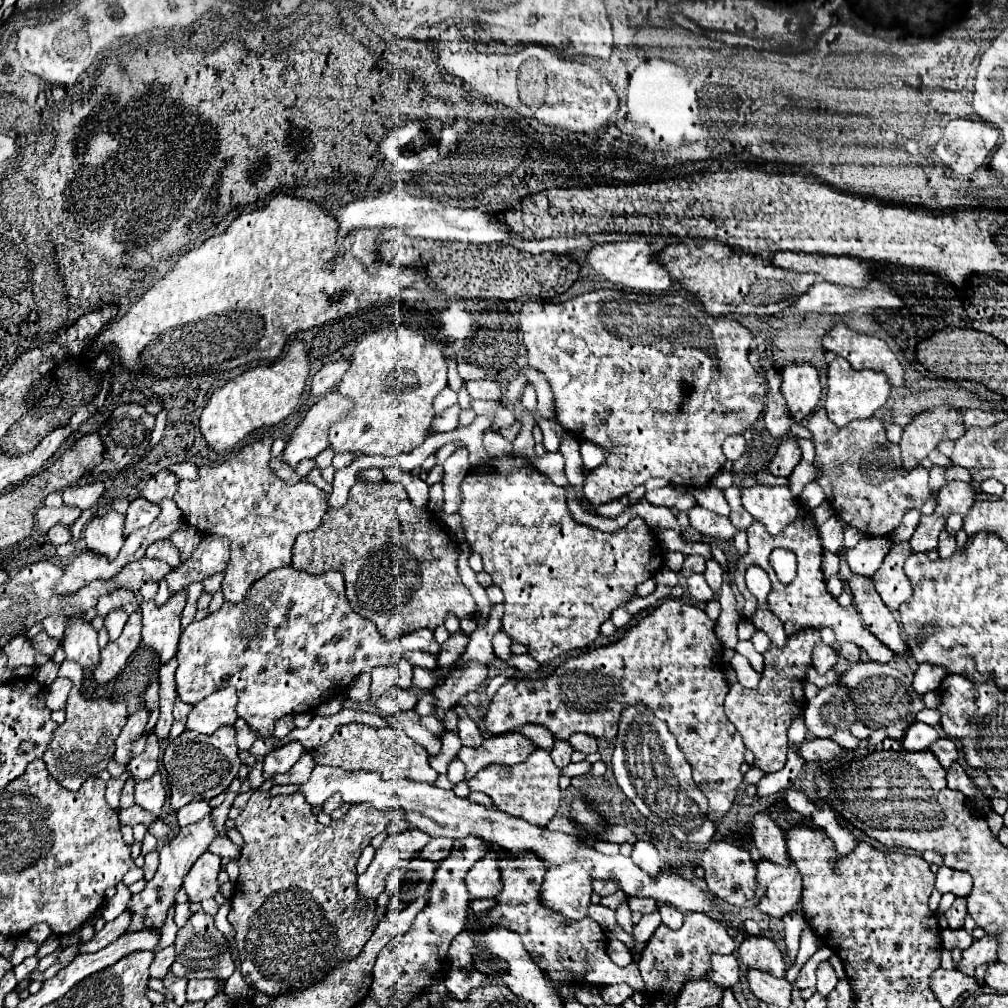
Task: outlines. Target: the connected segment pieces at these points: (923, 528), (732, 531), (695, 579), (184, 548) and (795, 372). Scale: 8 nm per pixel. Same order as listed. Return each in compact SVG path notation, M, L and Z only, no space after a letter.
M923 515L919 525L917 525L917 531L913 533L911 537L911 549L913 553L927 553L931 549L937 547L937 537L939 537L939 531L943 529L945 525L945 517L935 517L933 515Z
M699 505L689 509L689 521L699 533L711 539L719 539L719 541L731 541L739 533L739 529L729 521L729 517L721 517Z
M691 575L689 577L689 595L693 601L697 603L707 603L713 599L713 591L711 587L705 583L705 577L703 575Z
M183 523L173 535L171 535L171 543L179 549L181 553L181 561L187 561L191 557L191 553L197 549L199 541L203 539L203 533L199 533L199 529Z
M791 363L781 369L781 393L787 399L791 417L799 423L809 417L821 399L819 371L809 363Z

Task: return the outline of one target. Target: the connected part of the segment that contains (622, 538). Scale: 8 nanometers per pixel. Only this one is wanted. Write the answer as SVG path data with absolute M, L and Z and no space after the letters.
M477 467L477 469L471 469L469 475L463 479L463 483L461 483L461 495L463 495L463 501L461 501L461 507L459 507L459 515L461 515L461 525L463 525L467 543L469 543L473 553L481 555L485 571L493 577L493 583L499 585L503 595L505 595L503 629L505 629L505 633L513 641L523 643L529 649L529 655L537 663L545 663L545 661L549 661L553 657L559 657L559 655L565 655L569 651L585 649L585 647L593 645L595 639L601 635L601 625L611 617L611 613L617 607L629 603L633 597L637 597L637 585L647 581L649 577L653 577L659 571L659 567L661 567L661 549L659 549L659 543L657 543L653 531L645 525L643 519L639 519L639 517L631 519L625 529L619 529L615 533L603 533L599 529L591 529L587 525L575 523L573 517L567 511L567 501L565 501L565 495L563 495L563 487L553 485L551 479L547 475L541 475L539 471L525 471L525 467L523 467L523 469L515 469L515 471L507 471L507 473L503 471L501 473L497 469Z

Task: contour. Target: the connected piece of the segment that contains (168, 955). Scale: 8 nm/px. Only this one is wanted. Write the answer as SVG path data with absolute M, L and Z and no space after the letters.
M171 945L171 947L167 947L167 949L163 949L161 953L155 955L151 969L149 969L149 973L151 973L149 977L151 979L163 979L167 975L169 967L173 965L173 961L175 961L175 947Z

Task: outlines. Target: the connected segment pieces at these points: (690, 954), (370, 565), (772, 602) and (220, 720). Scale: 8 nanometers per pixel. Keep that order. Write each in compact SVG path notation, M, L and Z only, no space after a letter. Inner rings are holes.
M685 913L685 923L681 929L671 931L661 925L651 939L647 941L645 949L641 951L641 961L637 963L643 981L647 983L647 995L651 997L667 997L669 989L675 981L695 981L707 979L711 975L711 955L713 953L733 953L735 943L729 935L725 925L709 919L703 913Z
M357 481L349 491L349 499L341 509L327 511L321 525L315 531L297 535L293 545L293 567L313 575L337 569L345 575L347 599L361 617L371 619L385 639L399 639L405 633L413 633L421 627L435 629L443 625L447 613L465 617L475 613L475 601L469 589L463 585L457 573L457 543L447 537L437 519L427 509L415 507L403 485L383 483L361 483Z
M801 509L799 517L787 525L781 533L777 535L771 535L767 533L765 525L763 523L751 523L751 527L747 529L747 537L749 537L749 553L739 557L737 561L737 567L735 567L735 573L733 573L733 581L735 585L739 587L739 591L743 593L745 597L745 617L751 617L757 609L757 599L749 593L747 585L745 585L745 571L747 567L751 565L759 565L761 569L765 569L771 577L771 583L773 583L773 589L769 593L769 607L771 611L783 621L785 625L785 633L791 635L791 633L797 633L799 629L823 629L823 627L831 627L835 631L835 637L837 641L853 641L857 647L865 649L869 653L869 657L877 663L889 663L895 653L887 649L887 645L883 645L861 621L859 617L859 611L855 607L841 607L837 603L837 599L833 595L829 595L827 591L827 585L825 585L825 577L823 577L823 571L821 571L821 557L823 557L823 547L821 547L821 539L819 539L819 531L815 527L815 521L813 521L813 515L809 509ZM775 547L783 547L783 549L789 549L795 553L797 557L797 577L791 581L791 583L781 583L775 575L775 571L771 569L769 565L769 555Z
M231 687L211 693L193 707L193 711L187 717L187 729L211 735L221 725L233 725L239 717L235 711L237 701L237 693Z

